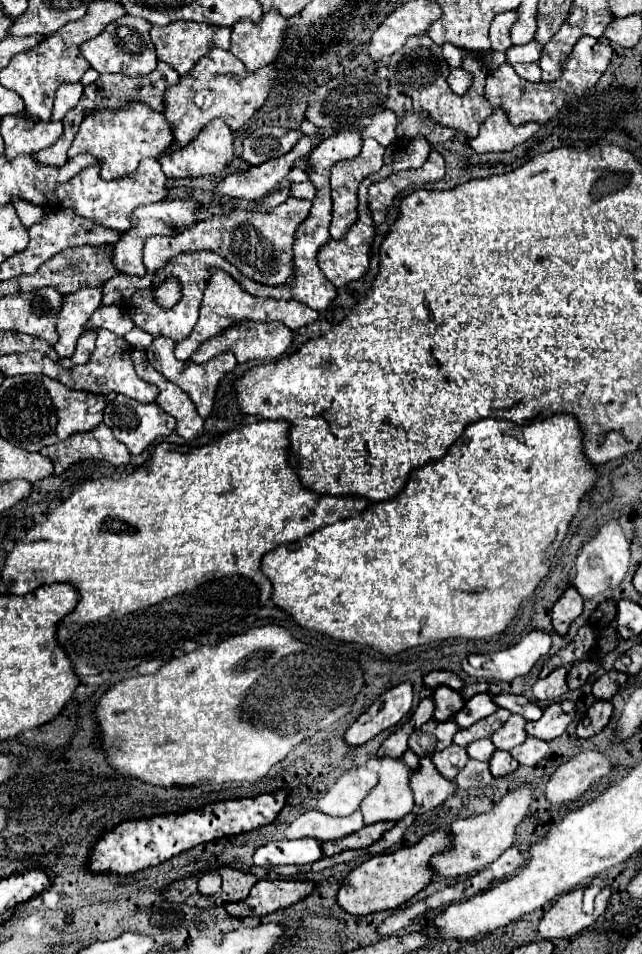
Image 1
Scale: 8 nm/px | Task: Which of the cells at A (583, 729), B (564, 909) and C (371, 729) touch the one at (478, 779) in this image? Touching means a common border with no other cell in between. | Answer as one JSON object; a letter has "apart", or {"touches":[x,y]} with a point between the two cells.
{"A":"apart","B":"apart","C":"apart"}

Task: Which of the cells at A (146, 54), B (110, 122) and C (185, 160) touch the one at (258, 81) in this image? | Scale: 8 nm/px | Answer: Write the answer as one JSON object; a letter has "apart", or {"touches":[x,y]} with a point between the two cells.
{"A":"apart","B":{"touches":[171,126]},"C":{"touches":[207,124]}}

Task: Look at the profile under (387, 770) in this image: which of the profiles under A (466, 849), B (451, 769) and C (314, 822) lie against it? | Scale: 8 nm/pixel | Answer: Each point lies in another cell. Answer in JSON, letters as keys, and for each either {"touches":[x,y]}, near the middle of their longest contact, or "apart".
{"A":"apart","B":"apart","C":{"touches":[362,816]}}

